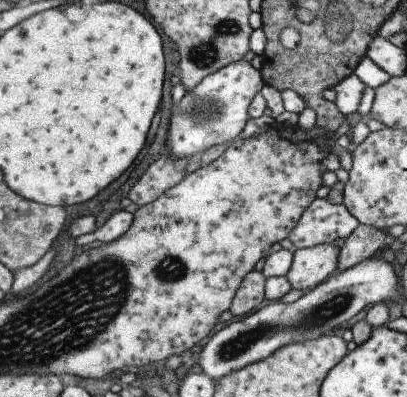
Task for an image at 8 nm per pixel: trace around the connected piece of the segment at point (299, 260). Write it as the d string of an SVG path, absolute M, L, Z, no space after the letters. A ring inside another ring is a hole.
M320 244L292 253L292 263L285 275L290 288L305 291L320 285L335 272L338 251L331 244Z

